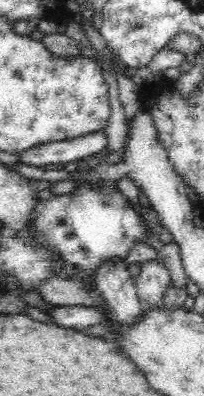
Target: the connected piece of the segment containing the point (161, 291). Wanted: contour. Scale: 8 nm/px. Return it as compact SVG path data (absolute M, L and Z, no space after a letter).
M157 260L142 263L139 278L135 282L139 302L149 308L159 308L170 290L170 272Z

